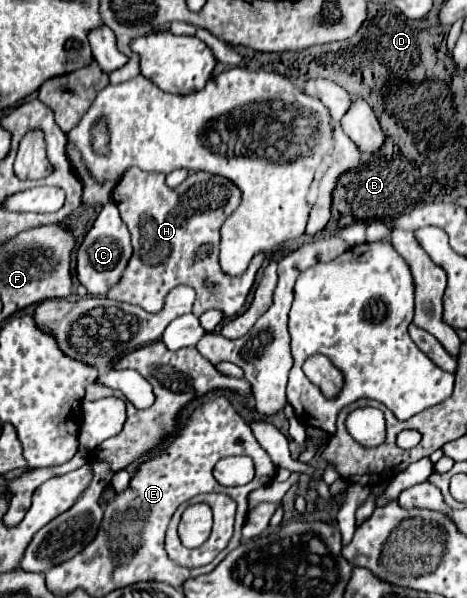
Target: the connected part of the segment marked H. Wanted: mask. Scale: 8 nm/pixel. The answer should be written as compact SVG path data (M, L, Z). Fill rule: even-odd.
M132 167L122 175L114 193L118 195L122 221L126 217L126 227L132 235L134 255L124 271L122 283L108 293L112 301L132 303L148 313L158 313L162 311L170 289L188 285L196 291L196 317L208 309L218 309L224 317L234 317L242 309L266 255L254 256L240 277L230 277L220 269L220 227L240 203L240 191L232 181L212 173L190 173L184 183L170 189L166 187L162 173ZM204 279L210 279L216 285L216 291L210 293Z

